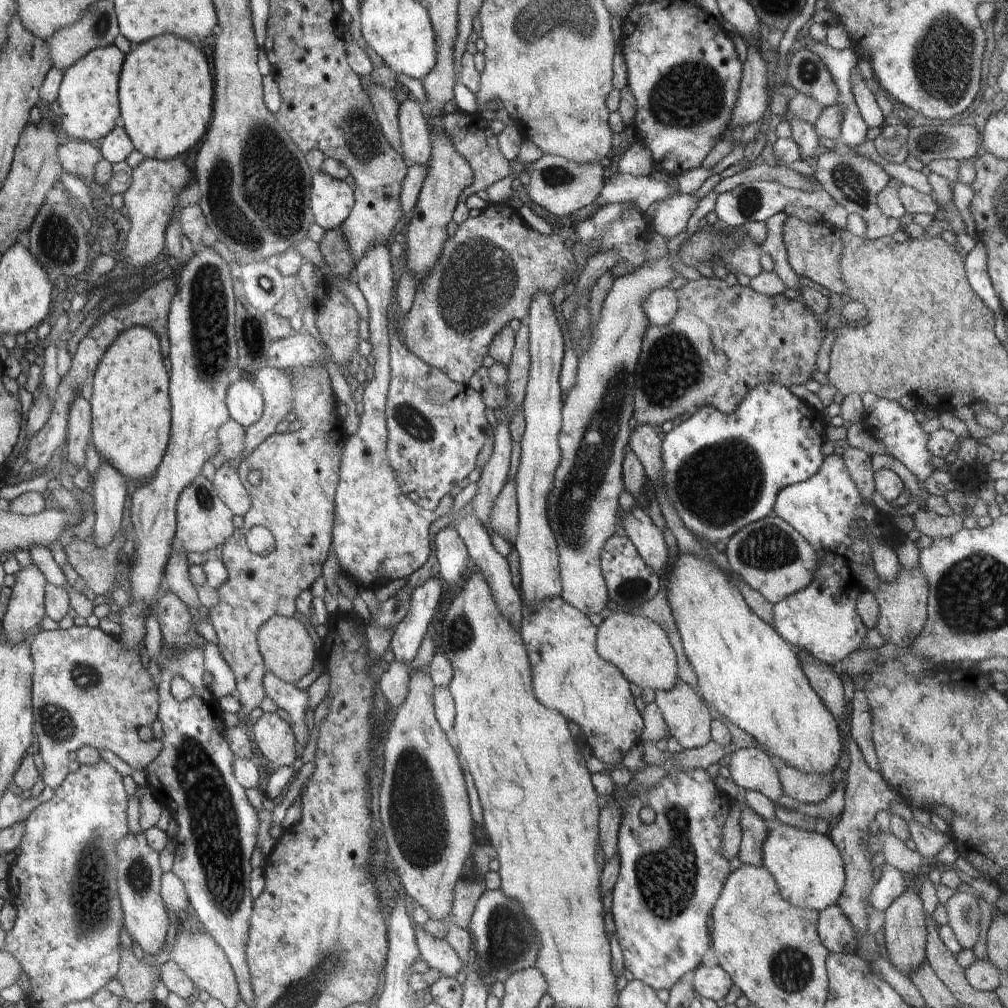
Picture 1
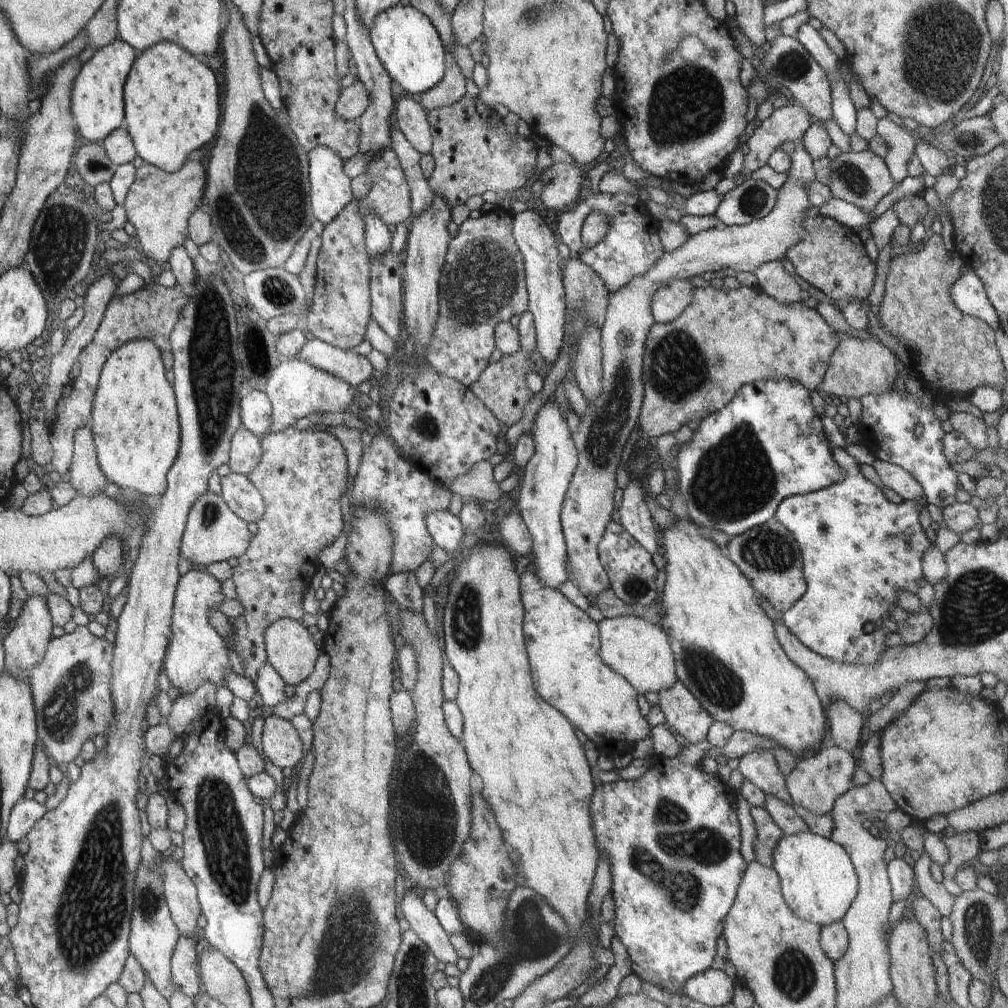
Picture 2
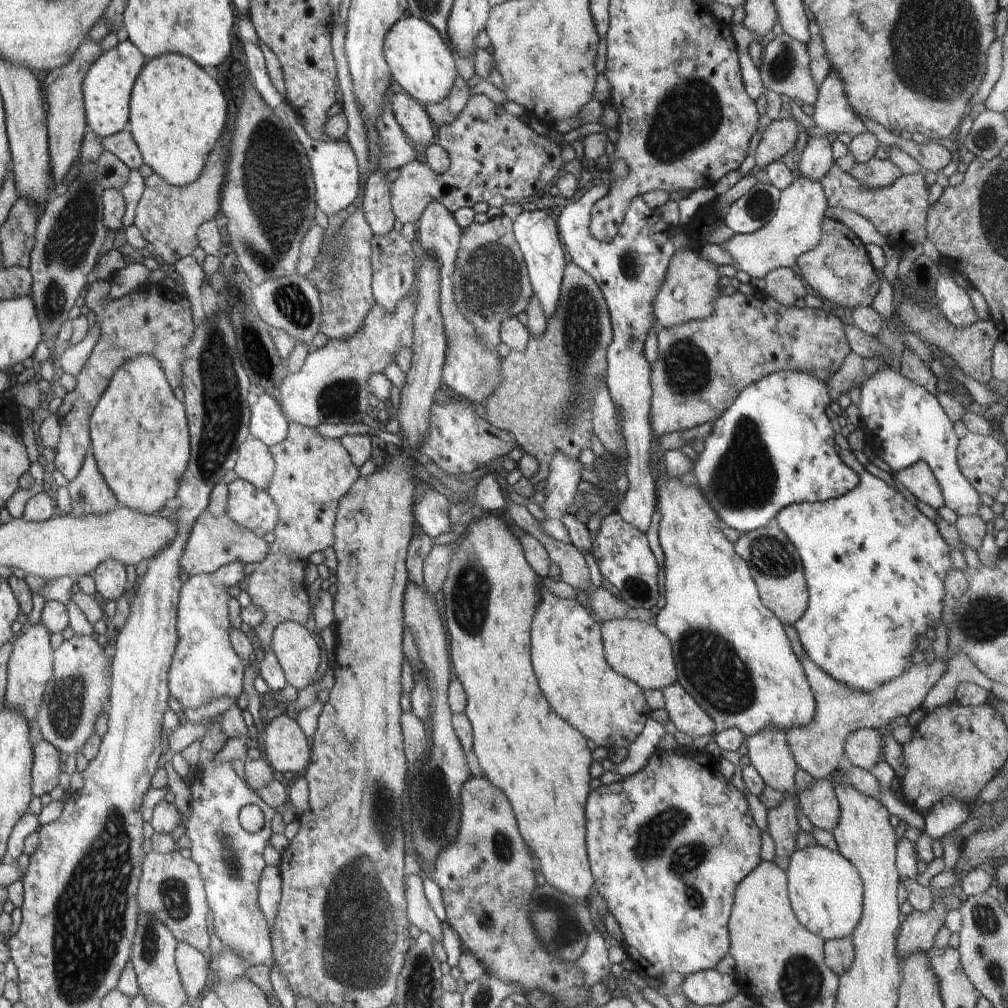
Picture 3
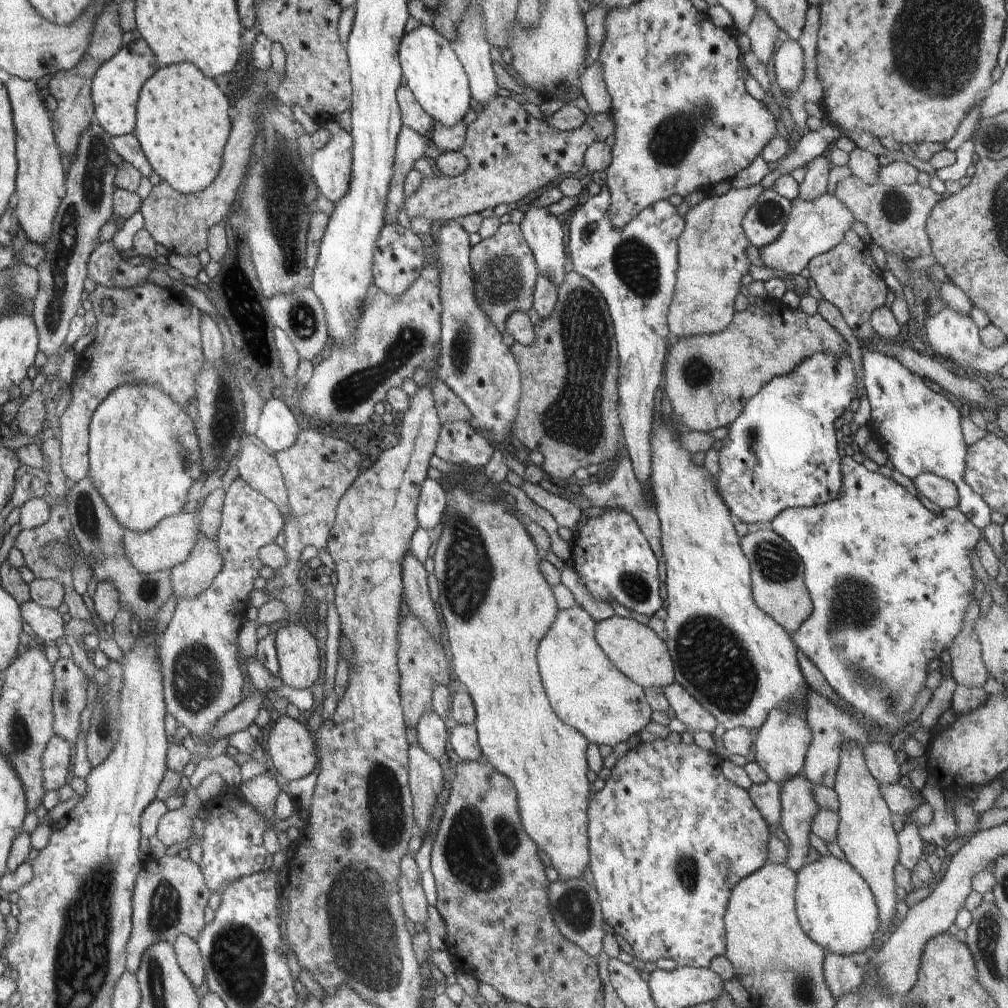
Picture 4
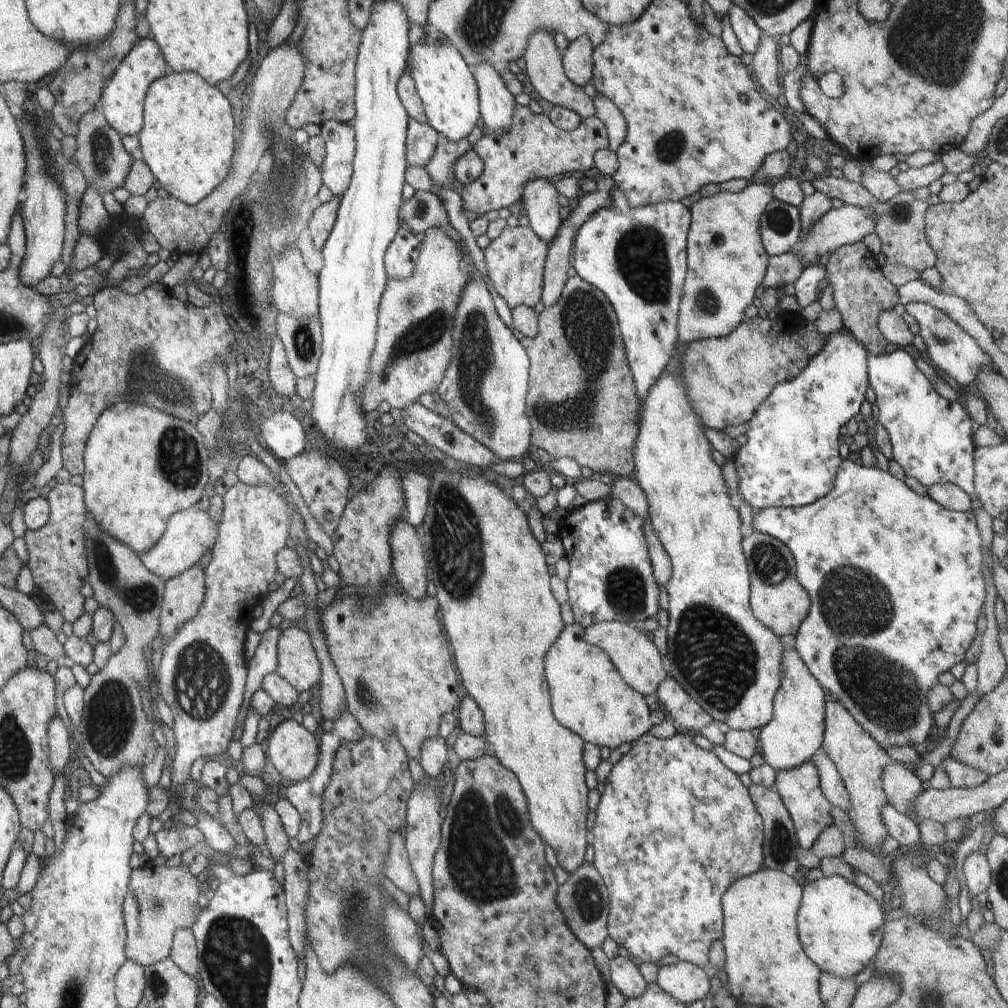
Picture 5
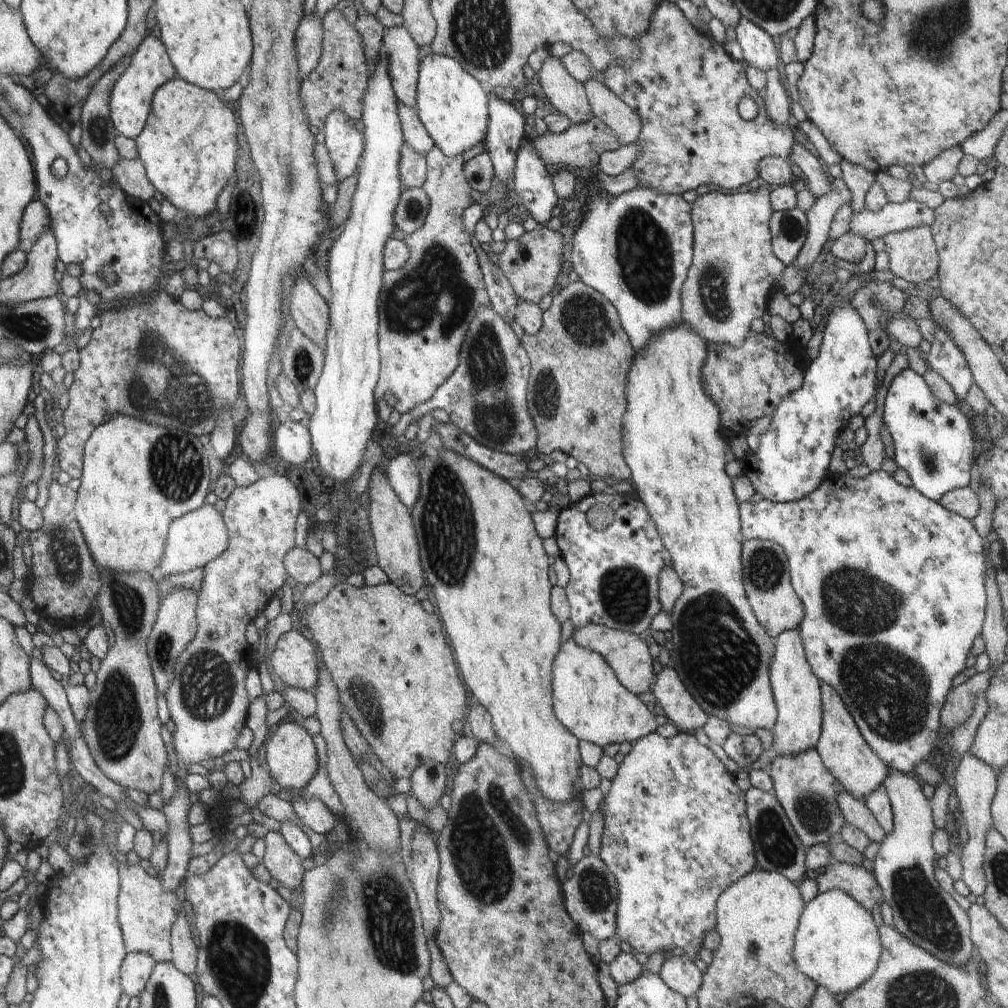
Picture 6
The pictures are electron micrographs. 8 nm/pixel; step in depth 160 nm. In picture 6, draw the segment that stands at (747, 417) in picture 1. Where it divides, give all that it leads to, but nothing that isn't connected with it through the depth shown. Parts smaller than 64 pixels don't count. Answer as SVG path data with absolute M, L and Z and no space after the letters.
M850 298L844 300L827 314L820 351L804 372L803 385L779 402L771 414L772 421L768 431L759 436L758 448L748 451L743 459L744 475L748 477L756 492L760 492L765 499L772 502L792 502L816 490L824 480L826 470L829 470L839 432L848 426L848 420L852 416L858 416L860 410L880 394L876 382L877 358L869 341L869 331L866 330L859 312L851 305Z

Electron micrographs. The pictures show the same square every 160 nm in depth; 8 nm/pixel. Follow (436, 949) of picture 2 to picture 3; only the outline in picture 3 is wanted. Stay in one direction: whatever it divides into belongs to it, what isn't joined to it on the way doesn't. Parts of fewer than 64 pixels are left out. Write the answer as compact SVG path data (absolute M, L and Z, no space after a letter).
M404 875L403 885L407 902L407 917L410 925L427 932L434 941L443 942L442 921L436 916L424 894L421 877Z

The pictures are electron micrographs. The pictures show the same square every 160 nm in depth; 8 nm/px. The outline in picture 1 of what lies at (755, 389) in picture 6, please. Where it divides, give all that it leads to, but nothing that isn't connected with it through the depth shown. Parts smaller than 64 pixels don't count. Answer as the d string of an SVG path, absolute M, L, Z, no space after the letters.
M703 277L698 280L688 281L686 285L675 291L679 309L674 320L671 320L670 324L661 327L651 324L644 333L641 342L640 356L635 370L635 407L633 410L633 418L640 425L650 425L654 428L660 428L664 422L673 421L676 416L682 416L684 412L693 415L699 408L706 405L712 405L719 411L730 414L738 408L738 405L742 402L746 394L759 384L763 382L775 382L789 389L790 386L796 386L796 384L805 384L808 379L812 378L812 372L817 370L816 354L820 350L825 327L821 323L819 315L813 314L800 299L790 300L786 298L784 293L775 297L767 297L752 290L752 287L748 285L742 286L737 283L736 285L729 286L724 279L717 279L715 277Z

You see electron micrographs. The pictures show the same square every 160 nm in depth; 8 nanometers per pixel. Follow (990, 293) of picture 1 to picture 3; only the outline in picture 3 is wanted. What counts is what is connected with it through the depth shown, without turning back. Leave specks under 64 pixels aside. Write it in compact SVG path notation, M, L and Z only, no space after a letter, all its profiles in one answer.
M939 274L936 279L935 294L939 299L940 311L957 329L965 329L979 321L970 297L952 277Z

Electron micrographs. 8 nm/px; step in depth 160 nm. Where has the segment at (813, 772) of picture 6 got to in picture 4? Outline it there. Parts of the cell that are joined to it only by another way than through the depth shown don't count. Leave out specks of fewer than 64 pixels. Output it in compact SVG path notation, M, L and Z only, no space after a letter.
M803 774L793 776L779 784L782 803L780 826L786 838L790 840L786 866L795 873L808 860L811 824L819 811L819 805L812 793L812 785Z

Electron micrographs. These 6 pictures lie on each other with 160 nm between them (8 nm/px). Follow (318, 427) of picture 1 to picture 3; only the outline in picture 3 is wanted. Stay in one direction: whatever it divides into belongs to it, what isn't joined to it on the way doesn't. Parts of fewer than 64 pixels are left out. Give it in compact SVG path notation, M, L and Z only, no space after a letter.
M290 421L286 438L270 447L269 451L275 462L275 473L266 492L279 510L278 522L273 530L276 540L270 544L269 553L264 560L255 564L253 574L246 576L248 586L245 588L253 604L262 608L265 614L263 621L254 629L265 652L271 648L274 629L280 623L294 621L305 626L308 622L311 612L311 602L305 588L305 570L310 564L308 557L313 552L324 551L328 546L333 546L338 503L360 477L359 468L351 461L348 451L339 440L321 436L315 429L302 426L298 422Z

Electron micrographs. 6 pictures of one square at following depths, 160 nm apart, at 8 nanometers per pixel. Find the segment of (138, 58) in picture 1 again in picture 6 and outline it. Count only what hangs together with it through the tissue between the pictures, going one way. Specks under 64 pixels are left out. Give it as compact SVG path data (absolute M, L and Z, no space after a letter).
M176 76L170 79L166 84L158 87L158 90L154 93L150 114L147 116L146 126L143 131L135 138L139 159L145 166L145 171L148 180L152 183L155 190L158 190L162 194L163 198L169 200L180 211L180 214L184 214L186 217L193 217L194 219L202 219L209 216L217 208L217 198L223 191L223 188L229 183L231 176L235 174L237 168L237 144L238 140L238 122L236 122L236 115L232 113L232 110L228 108L226 102L220 101L220 98L216 93L200 88L195 84L186 82L182 77Z

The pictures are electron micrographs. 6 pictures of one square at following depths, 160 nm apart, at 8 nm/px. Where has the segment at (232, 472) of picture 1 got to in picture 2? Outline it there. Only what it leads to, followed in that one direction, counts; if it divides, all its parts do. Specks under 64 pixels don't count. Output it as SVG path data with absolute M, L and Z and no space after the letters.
M232 473L222 477L221 487L220 496L238 518L254 524L262 520L266 510L263 496L246 475Z

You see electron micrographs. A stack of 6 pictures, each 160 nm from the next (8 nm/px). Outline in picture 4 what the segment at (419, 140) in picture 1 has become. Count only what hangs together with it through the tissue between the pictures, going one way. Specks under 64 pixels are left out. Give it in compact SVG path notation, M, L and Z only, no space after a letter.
M401 84L397 90L397 103L401 110L401 119L404 126L410 127L422 136L429 136L433 129L433 118L419 105L414 93Z

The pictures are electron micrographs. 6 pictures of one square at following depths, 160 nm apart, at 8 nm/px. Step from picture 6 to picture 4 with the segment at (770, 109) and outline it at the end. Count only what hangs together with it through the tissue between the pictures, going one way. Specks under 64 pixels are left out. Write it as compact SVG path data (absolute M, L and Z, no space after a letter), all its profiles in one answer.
M757 8L745 33L751 42L751 52L762 64L766 65L767 62L770 62L770 58L778 47L778 31L779 28L770 15Z

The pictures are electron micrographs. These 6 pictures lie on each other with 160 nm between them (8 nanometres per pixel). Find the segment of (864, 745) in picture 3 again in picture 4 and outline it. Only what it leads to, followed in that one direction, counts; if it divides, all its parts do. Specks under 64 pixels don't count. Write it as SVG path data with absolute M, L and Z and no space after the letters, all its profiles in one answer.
M872 742L863 748L863 753L867 769L880 785L893 785L899 782L900 753L894 752L887 744Z

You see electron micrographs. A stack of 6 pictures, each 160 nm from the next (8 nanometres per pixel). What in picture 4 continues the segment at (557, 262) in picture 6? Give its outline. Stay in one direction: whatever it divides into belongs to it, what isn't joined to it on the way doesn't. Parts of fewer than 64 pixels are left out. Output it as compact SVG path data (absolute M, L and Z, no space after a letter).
M501 224L487 239L471 248L470 262L474 271L475 295L489 321L504 333L505 322L514 311L528 311L533 307L533 292L539 275L532 250L526 244L520 225Z

